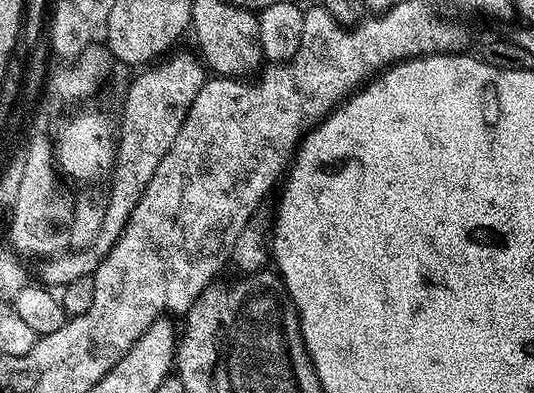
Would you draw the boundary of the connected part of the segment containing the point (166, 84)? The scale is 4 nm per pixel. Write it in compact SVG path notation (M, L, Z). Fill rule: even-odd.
M196 52L171 56L142 68L138 72L142 73L130 83L125 93L125 102L121 105L121 135L119 133L116 138L116 158L108 180L109 201L105 205L99 235L95 235L93 242L83 249L64 251L42 260L39 279L42 286L64 287L67 283L75 283L75 279L93 276L101 260L111 247L115 247L119 235L123 235L127 219L131 219L131 211L139 207L139 199L143 199L143 191L147 183L151 183L155 167L159 167L159 163L163 163L163 155L171 151L171 143L175 143L175 135L179 135L179 127L183 127L183 119L191 103L195 103L195 95L207 80L206 66Z

